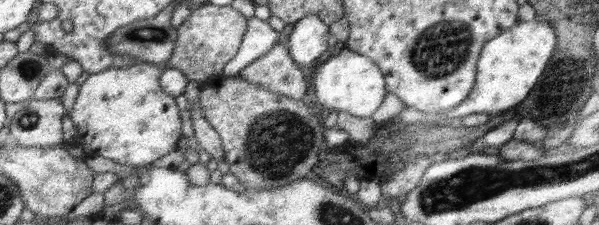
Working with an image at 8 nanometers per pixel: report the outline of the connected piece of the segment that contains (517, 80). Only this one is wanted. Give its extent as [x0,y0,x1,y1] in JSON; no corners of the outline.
[454,20,556,118]

